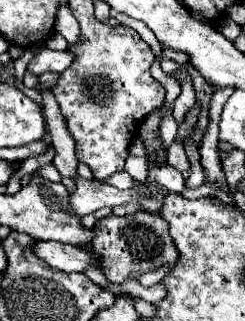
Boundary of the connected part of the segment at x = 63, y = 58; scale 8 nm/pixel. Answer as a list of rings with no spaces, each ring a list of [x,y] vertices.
[[[42,49],[38,55],[34,55],[34,59],[30,61],[28,69],[34,73],[34,75],[40,75],[44,71],[56,71],[56,73],[62,73],[64,69],[70,67],[70,63],[74,61],[72,57],[74,53],[72,51],[52,51],[52,49]]]

